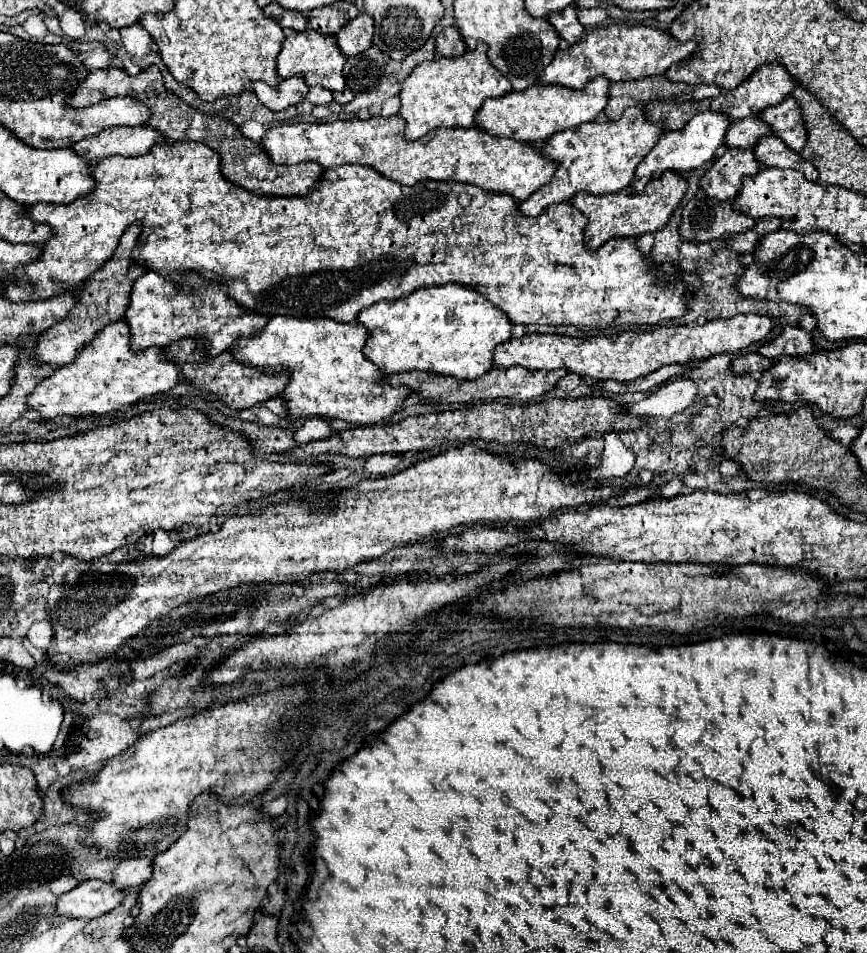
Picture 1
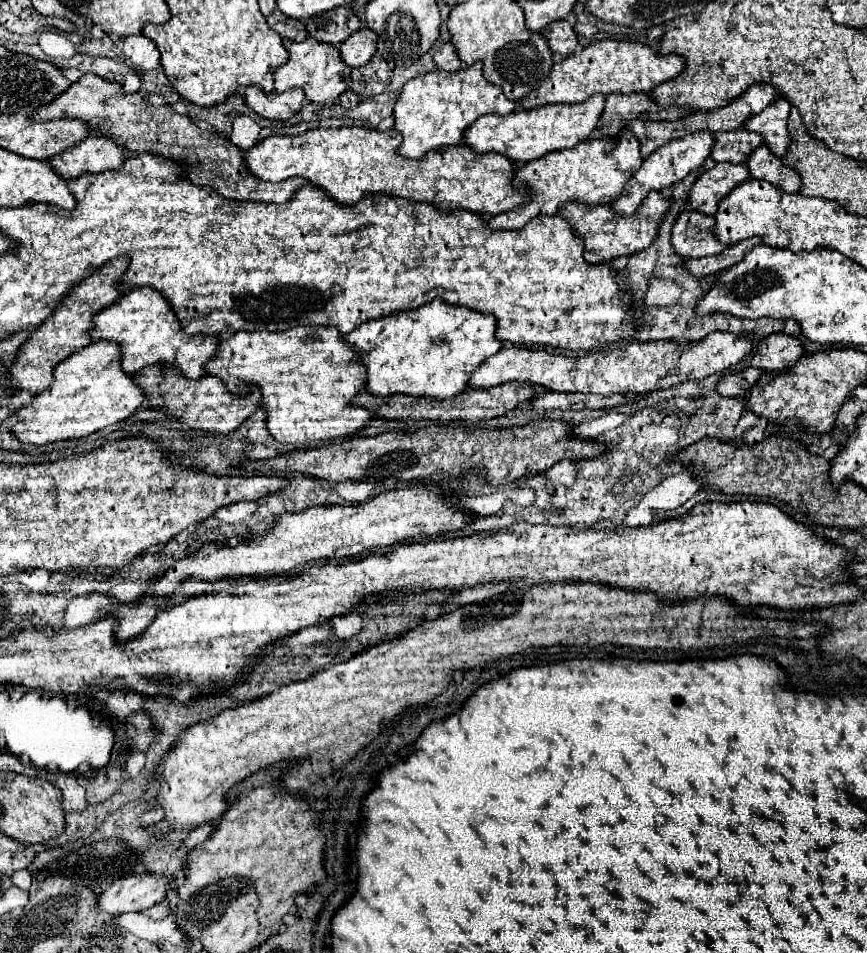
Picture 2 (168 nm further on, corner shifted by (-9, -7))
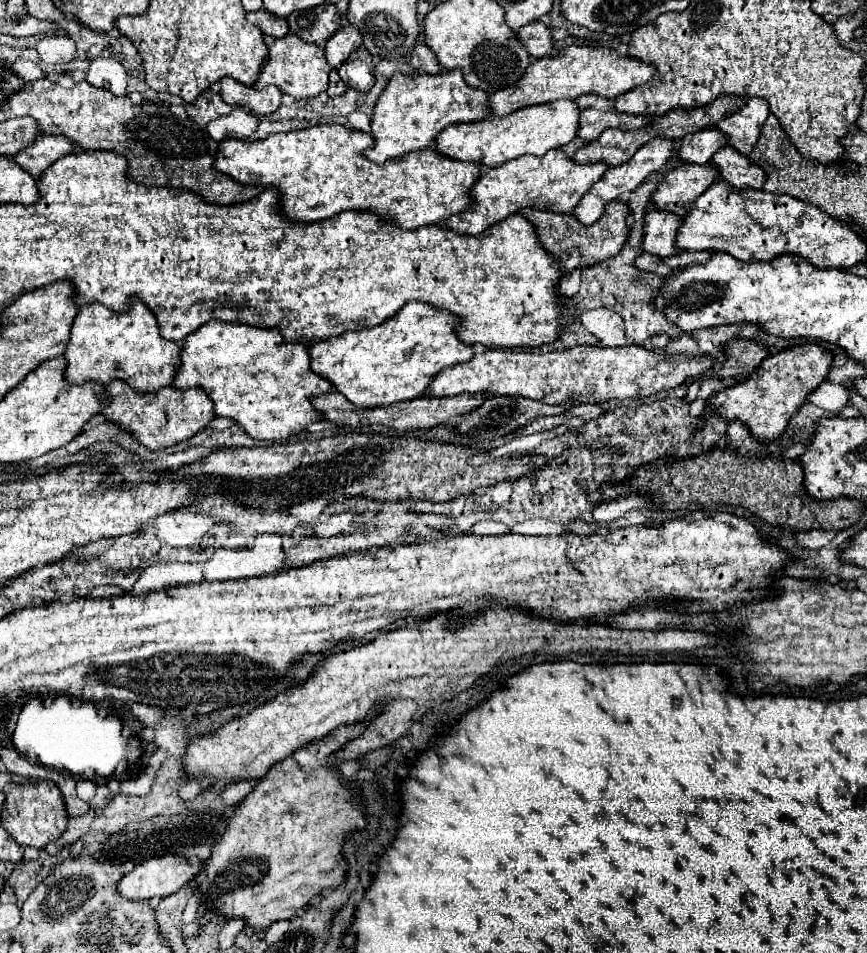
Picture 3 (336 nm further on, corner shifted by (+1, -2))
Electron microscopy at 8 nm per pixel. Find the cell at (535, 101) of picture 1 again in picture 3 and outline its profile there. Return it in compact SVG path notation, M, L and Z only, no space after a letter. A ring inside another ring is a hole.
M552 101L546 105L532 105L518 109L506 117L488 117L478 123L458 123L450 125L436 139L436 149L458 161L476 161L488 167L498 167L520 155L546 155L550 149L568 145L578 131L580 109L576 101Z

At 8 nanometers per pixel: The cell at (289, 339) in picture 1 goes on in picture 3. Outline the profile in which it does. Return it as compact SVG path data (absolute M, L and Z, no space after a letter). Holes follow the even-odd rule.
M210 321L186 337L182 349L182 365L172 385L178 389L202 387L212 399L214 413L218 417L232 417L250 437L266 441L280 441L298 435L300 431L306 431L308 425L322 421L322 413L314 409L310 399L334 391L334 385L330 385L328 379L316 375L310 369L310 343L286 341L278 327L258 329L218 321Z

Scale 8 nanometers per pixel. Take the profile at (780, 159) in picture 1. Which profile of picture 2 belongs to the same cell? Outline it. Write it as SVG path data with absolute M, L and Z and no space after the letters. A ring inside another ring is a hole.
M760 146L754 152L750 152L746 166L748 166L750 178L766 180L776 188L782 188L784 192L800 190L800 176L796 176L796 170L784 166L782 160L776 158L766 146Z

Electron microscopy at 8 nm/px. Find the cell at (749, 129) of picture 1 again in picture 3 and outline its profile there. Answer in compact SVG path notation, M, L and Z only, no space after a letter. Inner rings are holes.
M706 129L696 131L694 135L686 135L686 139L680 141L680 159L688 163L708 163L712 155L728 145L728 137L720 129Z

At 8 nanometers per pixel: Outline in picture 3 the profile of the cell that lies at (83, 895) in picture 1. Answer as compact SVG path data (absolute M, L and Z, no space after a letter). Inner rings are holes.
M164 855L142 861L134 871L118 881L118 893L130 901L152 897L168 897L198 875L200 867L192 867L184 857Z

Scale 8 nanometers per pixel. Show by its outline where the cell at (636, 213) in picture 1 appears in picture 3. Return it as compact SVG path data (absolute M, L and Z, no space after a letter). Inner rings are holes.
M610 201L606 205L602 219L598 219L590 227L578 223L578 217L574 217L572 213L540 211L540 209L532 209L532 207L526 207L520 213L536 225L542 247L562 261L564 275L570 275L572 269L576 269L576 267L584 269L584 267L590 267L594 263L604 261L604 259L614 257L618 251L622 251L622 247L630 235L630 227L626 223L626 219L630 215L630 207L628 207L628 203L622 203L622 201Z

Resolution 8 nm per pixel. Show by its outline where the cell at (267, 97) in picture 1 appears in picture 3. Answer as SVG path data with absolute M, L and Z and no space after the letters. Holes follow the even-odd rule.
M230 77L222 79L222 99L228 105L236 105L236 107L244 107L246 111L258 113L258 115L270 115L280 107L282 101L282 91L278 87L266 87L262 91L254 89L254 87L246 87Z

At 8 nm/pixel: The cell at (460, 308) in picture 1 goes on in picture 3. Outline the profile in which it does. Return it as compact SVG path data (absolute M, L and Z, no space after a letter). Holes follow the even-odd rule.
M412 301L376 327L344 331L338 337L314 343L312 371L328 379L358 407L384 407L422 397L434 375L446 367L470 361L472 355L472 345L458 339L458 315L422 301Z

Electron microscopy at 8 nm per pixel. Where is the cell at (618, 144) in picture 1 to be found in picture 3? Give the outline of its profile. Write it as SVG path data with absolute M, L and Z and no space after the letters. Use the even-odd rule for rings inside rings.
M562 149L548 151L544 157L524 155L524 157L512 159L510 163L492 167L480 175L480 179L472 187L472 199L476 205L470 211L462 211L450 217L446 221L446 227L464 235L478 235L490 225L500 223L508 215L522 211L524 207L550 209L556 213L572 213L578 201L582 199L582 195L594 183L598 183L598 179L602 179L602 175L608 169L610 165L606 165L604 161L578 165Z

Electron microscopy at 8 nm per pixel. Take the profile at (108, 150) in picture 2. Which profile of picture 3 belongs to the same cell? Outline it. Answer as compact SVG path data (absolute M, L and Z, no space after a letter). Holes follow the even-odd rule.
M38 135L38 141L34 141L32 147L22 149L14 161L20 163L22 169L30 171L34 179L40 179L40 175L50 167L50 163L56 163L60 157L76 153L76 143L70 141L66 135Z

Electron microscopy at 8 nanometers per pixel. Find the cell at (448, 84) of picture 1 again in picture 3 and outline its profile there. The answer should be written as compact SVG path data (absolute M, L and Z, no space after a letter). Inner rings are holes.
M442 71L438 75L406 75L396 73L390 77L386 91L380 95L374 115L372 115L372 135L376 137L376 145L364 153L370 161L382 165L388 159L402 157L410 151L420 151L430 147L442 129L452 123L470 123L482 121L492 115L488 107L488 93L466 85L462 71Z

